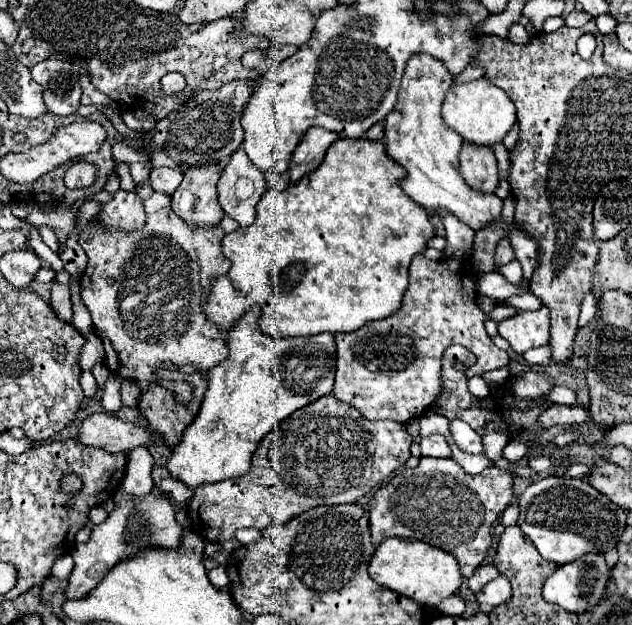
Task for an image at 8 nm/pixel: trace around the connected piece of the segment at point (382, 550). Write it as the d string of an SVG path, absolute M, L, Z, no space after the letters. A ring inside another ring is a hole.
M387 538L383 540L369 562L369 576L379 584L385 586L401 596L415 600L419 606L435 608L443 598L457 592L463 584L457 560L425 542L407 540L407 538Z

